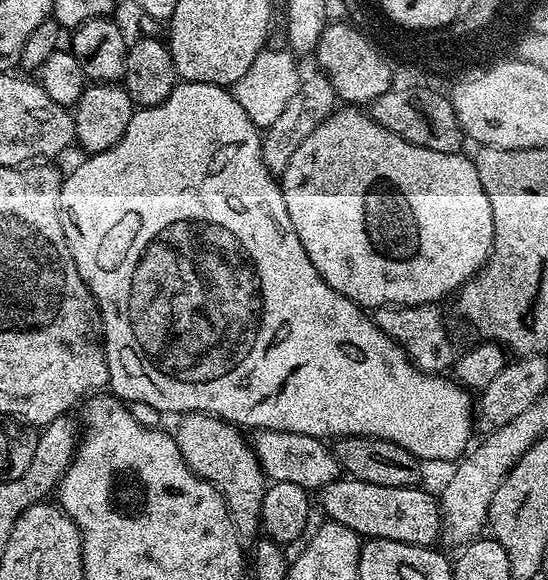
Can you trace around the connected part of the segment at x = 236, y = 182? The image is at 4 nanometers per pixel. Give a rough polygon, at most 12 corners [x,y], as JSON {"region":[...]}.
{"region":[[180,82],[60,185],[108,388],[459,461],[473,397],[314,270]]}

